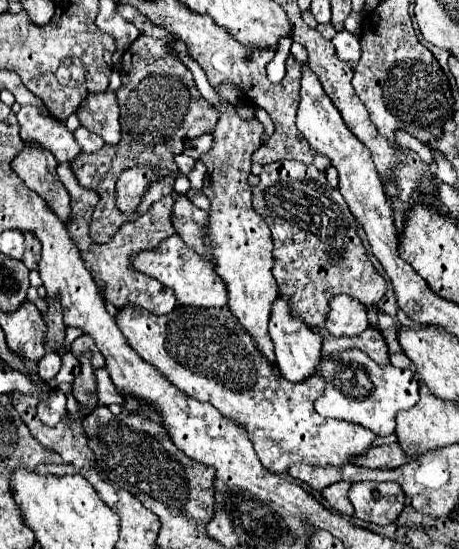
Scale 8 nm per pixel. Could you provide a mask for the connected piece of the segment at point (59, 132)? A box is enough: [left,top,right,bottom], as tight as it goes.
[17,106,81,162]

